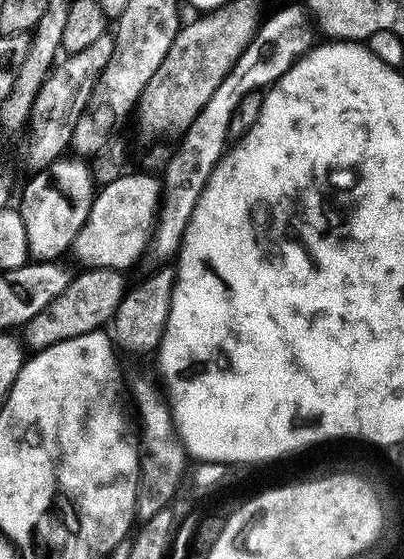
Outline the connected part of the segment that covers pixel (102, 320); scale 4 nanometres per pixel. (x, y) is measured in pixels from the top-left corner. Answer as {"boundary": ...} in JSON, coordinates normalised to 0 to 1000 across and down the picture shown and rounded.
{"boundary":[[[205,479],[205,488],[176,494],[168,513],[99,556],[59,583],[59,610],[77,626],[114,624],[124,617],[149,614],[171,603],[208,599],[210,596],[245,594],[255,585],[270,583],[287,564],[287,549],[297,549],[297,535],[307,535],[317,515],[304,490],[290,481]]]}

